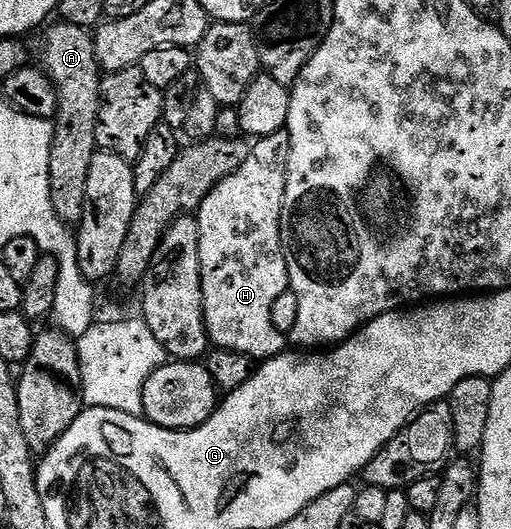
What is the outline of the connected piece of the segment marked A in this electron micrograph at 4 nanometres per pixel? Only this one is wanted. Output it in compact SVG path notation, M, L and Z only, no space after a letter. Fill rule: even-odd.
M63 23L55 24L49 24L43 30L44 42L40 45L39 62L43 72L56 86L58 95L54 118L56 130L54 143L50 147L50 199L58 219L68 227L76 227L84 214L90 159L98 152L96 120L100 110L102 70L96 62L96 43L89 30Z

